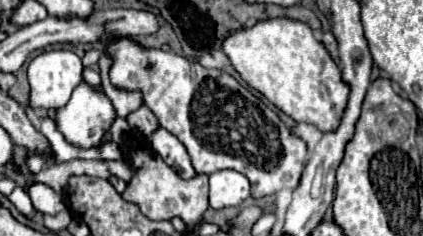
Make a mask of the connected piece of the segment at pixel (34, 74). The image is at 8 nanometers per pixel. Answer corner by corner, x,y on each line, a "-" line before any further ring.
45,51
31,61
27,75
29,75
29,85
33,87
31,107
45,107
55,111
67,105
75,85
83,81
83,65
81,65
81,59
73,51

